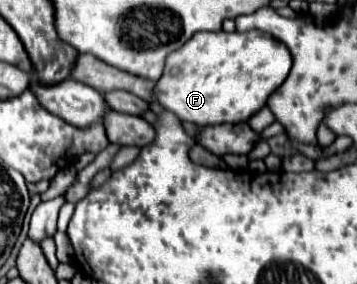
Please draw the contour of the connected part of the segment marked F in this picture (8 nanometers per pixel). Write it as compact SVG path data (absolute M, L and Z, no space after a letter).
M259 30L245 34L197 32L185 46L167 56L153 96L165 110L197 126L247 122L265 106L269 94L285 82L289 70L291 54L287 46Z

